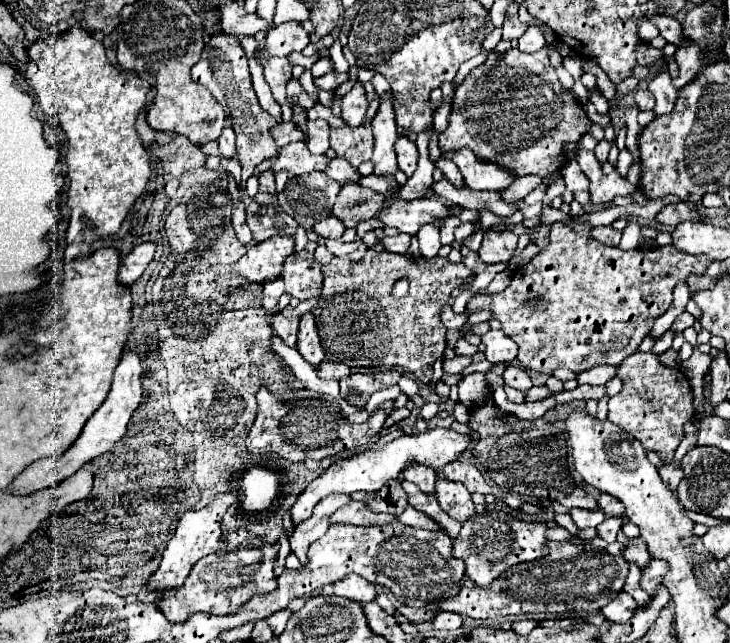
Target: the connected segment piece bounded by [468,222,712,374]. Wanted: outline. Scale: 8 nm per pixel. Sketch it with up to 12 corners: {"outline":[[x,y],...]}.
{"outline":[[552,224],[478,294],[520,366],[620,366],[708,256]]}

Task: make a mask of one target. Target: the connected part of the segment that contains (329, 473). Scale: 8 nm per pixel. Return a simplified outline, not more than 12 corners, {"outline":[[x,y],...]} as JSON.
{"outline":[[450,428],[338,458],[292,508],[308,520],[328,494],[376,492],[410,464],[440,466],[470,446]]}

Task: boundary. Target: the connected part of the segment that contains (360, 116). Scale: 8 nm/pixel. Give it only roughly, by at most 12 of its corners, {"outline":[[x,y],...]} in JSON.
{"outline":[[360,82],[342,98],[342,120],[356,128],[368,100]]}

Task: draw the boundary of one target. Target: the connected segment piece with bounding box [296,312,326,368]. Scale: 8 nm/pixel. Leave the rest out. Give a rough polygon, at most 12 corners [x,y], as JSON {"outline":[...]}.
{"outline":[[312,312],[300,320],[296,348],[318,368],[326,360]]}

